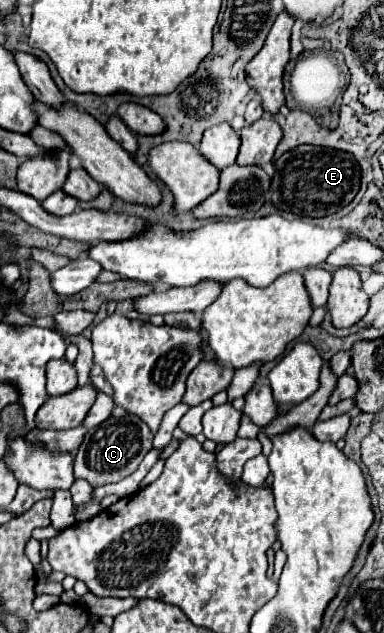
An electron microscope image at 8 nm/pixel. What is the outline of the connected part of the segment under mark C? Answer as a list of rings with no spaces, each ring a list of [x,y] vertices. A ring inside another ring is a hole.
[[[137,415],[109,417],[85,433],[83,443],[75,455],[75,477],[89,481],[93,487],[117,483],[139,467],[147,451],[151,451],[151,441],[153,435],[149,427]]]

